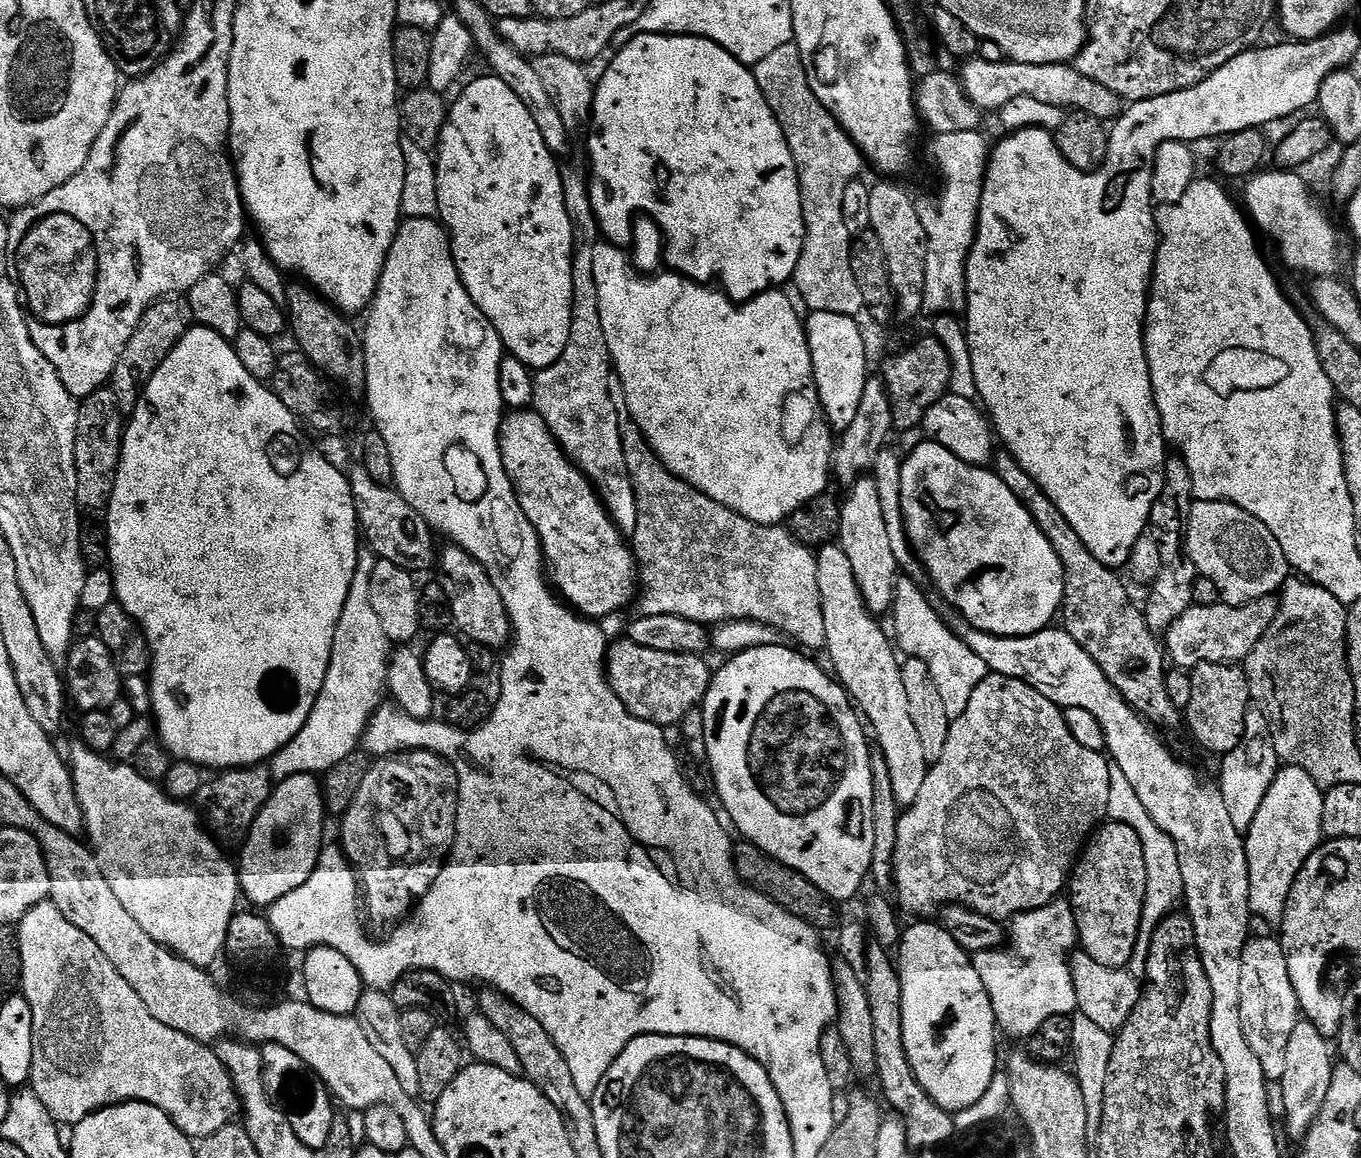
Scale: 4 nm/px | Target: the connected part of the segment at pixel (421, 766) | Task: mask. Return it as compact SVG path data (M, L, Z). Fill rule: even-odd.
M417 750L407 754L397 754L391 758L380 758L369 767L366 778L360 789L356 791L354 802L348 807L346 820L349 820L348 829L344 832L343 855L354 865L358 877L359 887L362 889L362 908L367 919L373 920L376 924L388 924L396 926L401 923L415 909L420 900L428 893L430 886L434 886L436 875L444 867L444 861L452 854L452 843L456 840L456 807L460 797L460 783L456 780L456 770L445 757L435 756L432 752ZM372 856L376 864L388 866L388 868L372 868Z

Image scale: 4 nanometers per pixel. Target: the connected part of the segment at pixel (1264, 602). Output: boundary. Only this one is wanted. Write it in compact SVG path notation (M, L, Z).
M1275 595L1255 600L1249 604L1204 604L1193 606L1168 628L1166 656L1180 668L1196 668L1199 664L1223 666L1229 662L1243 662L1258 646L1258 642L1270 630L1280 609Z

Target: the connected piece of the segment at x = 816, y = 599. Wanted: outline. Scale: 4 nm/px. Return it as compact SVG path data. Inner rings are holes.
M640 438L637 444L629 443L627 445L624 457L628 467L628 479L632 481L632 493L636 496L636 529L630 535L630 547L636 557L638 565L638 604L640 600L639 615L653 616L654 614L666 614L667 616L677 616L693 620L705 626L715 626L717 624L727 624L729 620L753 620L759 624L765 624L770 628L776 629L781 637L788 636L801 649L808 648L823 649L826 645L826 618L822 618L822 598L818 590L818 566L816 565L816 556L813 549L807 548L804 544L799 544L792 537L787 527L777 526L775 524L759 524L750 522L750 518L742 518L734 510L722 506L722 502L714 502L706 494L702 494L697 488L691 488L685 480L679 480L669 468L665 468L664 463L657 458L656 453L652 451L648 441Z

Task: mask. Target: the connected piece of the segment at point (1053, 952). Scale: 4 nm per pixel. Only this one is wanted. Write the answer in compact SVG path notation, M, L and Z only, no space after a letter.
M1060 898L1046 907L1013 917L1008 940L1012 950L977 952L975 966L984 977L1003 1035L1005 1032L1008 1036L1031 1038L1050 1018L1077 1011L1069 957L1079 943L1079 936L1069 901Z

